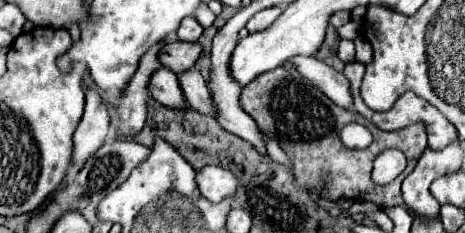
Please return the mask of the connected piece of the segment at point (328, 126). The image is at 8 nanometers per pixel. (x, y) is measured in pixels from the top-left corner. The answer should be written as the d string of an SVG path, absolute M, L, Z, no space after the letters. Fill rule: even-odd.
M288 62L278 66L276 70L260 74L248 86L244 86L240 102L242 102L244 112L248 112L256 120L258 128L268 138L276 140L280 144L280 148L286 152L286 156L294 164L294 178L296 178L298 186L304 186L310 190L310 178L320 178L322 198L326 198L326 200L332 200L332 198L358 200L358 202L370 200L370 202L378 204L380 208L404 204L400 184L414 170L420 154L426 150L426 128L422 126L422 122L410 124L410 126L406 126L402 130L394 130L394 132L378 130L366 118L358 116L356 112L336 106L320 90L314 90L314 86L308 80L304 80L294 70L294 66ZM348 122L364 124L372 132L374 140L368 148L352 150L342 144L338 130L342 130L342 126L346 126ZM388 148L402 150L404 156L408 158L408 166L402 172L402 176L398 176L392 184L378 186L372 182L372 176L370 176L372 162L380 152L384 152Z

